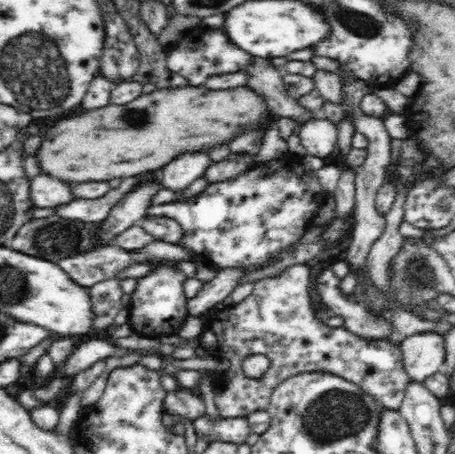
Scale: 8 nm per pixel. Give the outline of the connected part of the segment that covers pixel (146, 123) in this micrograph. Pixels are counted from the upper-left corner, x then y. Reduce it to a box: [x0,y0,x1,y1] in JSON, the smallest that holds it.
[39,85,271,182]

